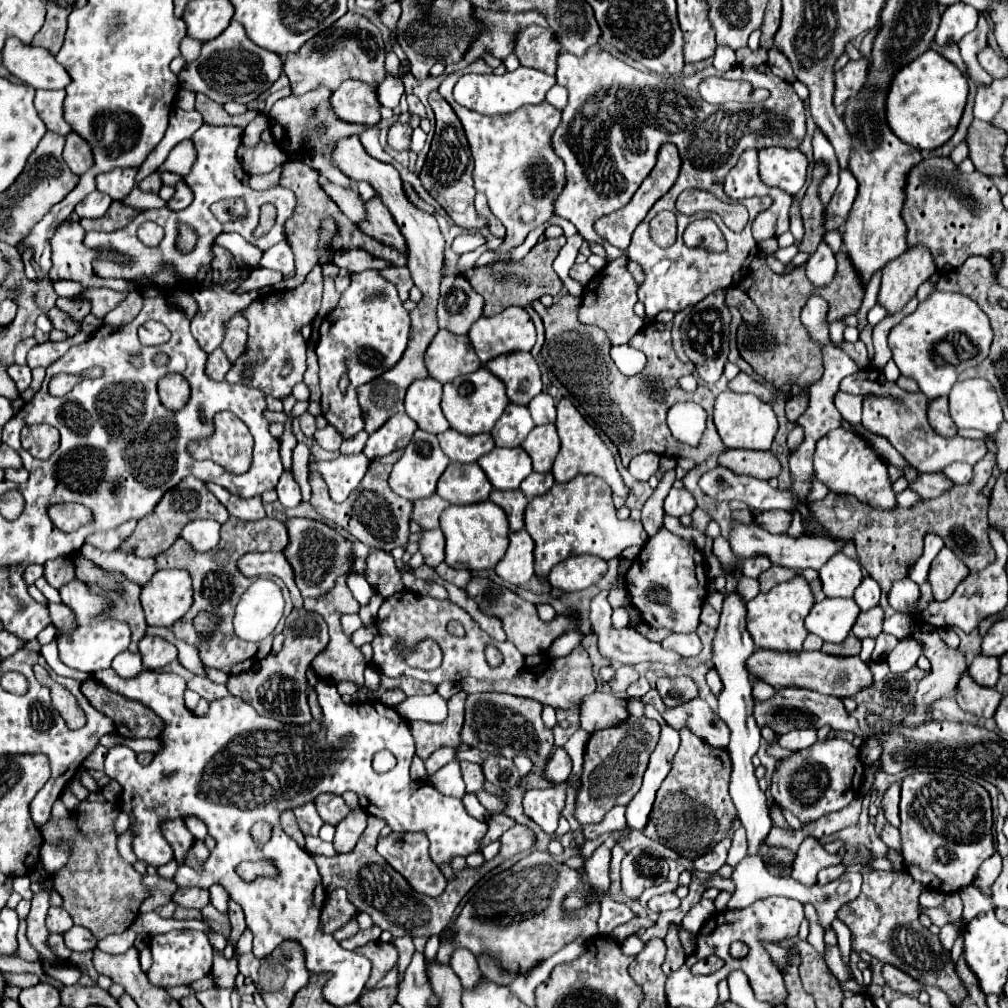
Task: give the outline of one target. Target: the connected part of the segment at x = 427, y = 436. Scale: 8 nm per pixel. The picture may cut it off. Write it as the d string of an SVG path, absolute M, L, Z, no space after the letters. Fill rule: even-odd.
M416 430L414 432L414 438L412 442L406 446L402 458L394 464L394 470L390 474L390 488L402 496L402 498L408 498L408 500L420 500L420 498L428 498L430 494L434 494L436 490L436 482L438 478L442 476L442 472L446 470L448 466L448 458L446 454L442 454L440 446L438 446L438 438L430 432L422 432L422 430Z

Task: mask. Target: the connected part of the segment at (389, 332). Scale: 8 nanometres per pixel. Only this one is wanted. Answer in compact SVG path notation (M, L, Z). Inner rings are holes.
M364 270L362 274L354 274L354 282L346 288L346 292L342 292L338 306L320 324L320 338L316 344L316 356L318 356L318 364L320 364L322 414L328 420L328 424L334 426L342 434L344 440L348 440L348 438L356 436L360 430L364 430L364 418L362 418L362 410L360 410L358 394L356 394L358 388L396 366L396 362L402 358L402 354L406 350L408 332L410 332L410 316L398 298L396 286L392 282L388 282L386 278L382 278L380 270ZM374 292L384 292L384 298L376 298L376 300L368 302L366 298ZM344 374L348 374L350 384L348 384L346 392L342 394L338 384L340 384L340 378Z

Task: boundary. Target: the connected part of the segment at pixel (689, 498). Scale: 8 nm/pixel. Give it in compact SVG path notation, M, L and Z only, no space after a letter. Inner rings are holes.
M672 488L670 494L664 500L664 510L668 514L676 516L676 518L680 518L684 514L692 514L694 508L696 508L696 500L694 500L694 496L686 488L682 488L682 490Z

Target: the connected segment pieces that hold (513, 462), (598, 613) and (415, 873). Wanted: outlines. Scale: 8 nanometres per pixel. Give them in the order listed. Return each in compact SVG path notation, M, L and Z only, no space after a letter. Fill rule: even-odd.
M494 448L478 460L496 490L516 490L532 472L532 460L524 448Z
M602 590L592 599L592 610L590 610L590 628L592 632L598 636L598 648L600 648L600 654L614 662L614 664L640 664L640 662L664 662L664 664L676 664L680 660L678 654L670 652L670 650L664 650L660 644L656 642L650 642L646 640L642 634L638 634L636 630L628 630L628 628L614 628L612 626L612 620L610 620L610 614L612 614L612 608L607 600L609 595L608 590Z
M422 832L396 834L378 838L378 854L398 870L414 890L436 898L446 888L446 878L428 856L428 838Z

